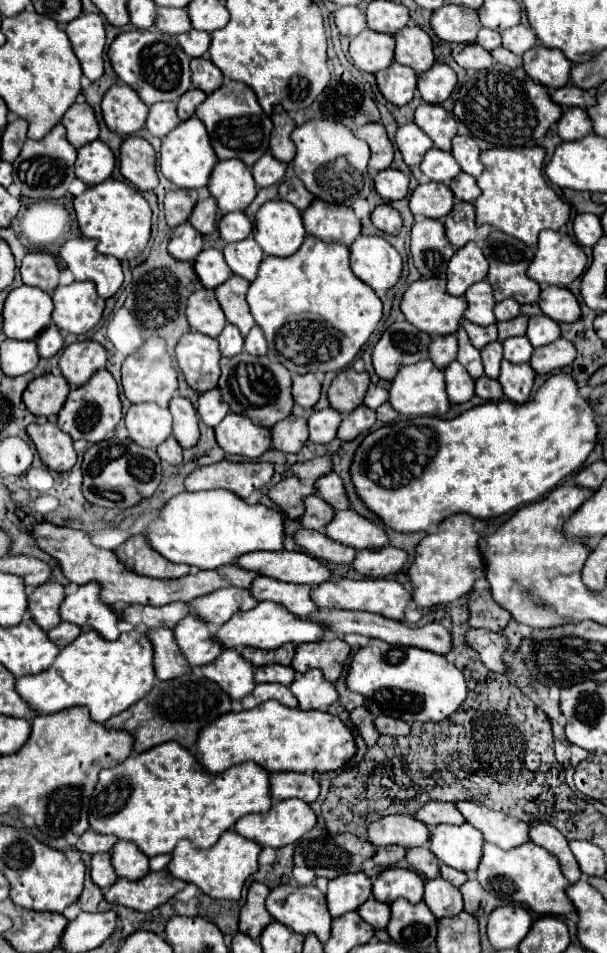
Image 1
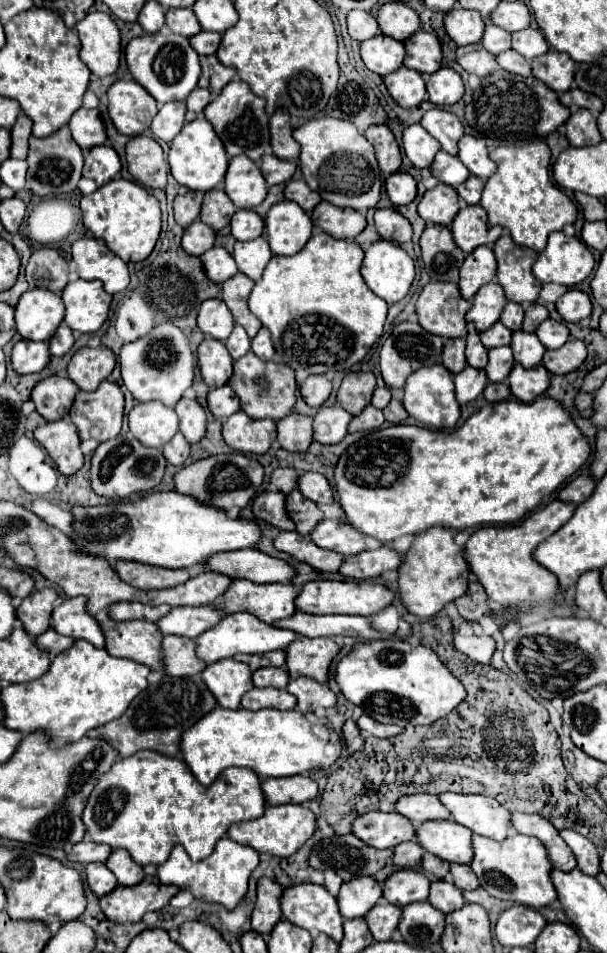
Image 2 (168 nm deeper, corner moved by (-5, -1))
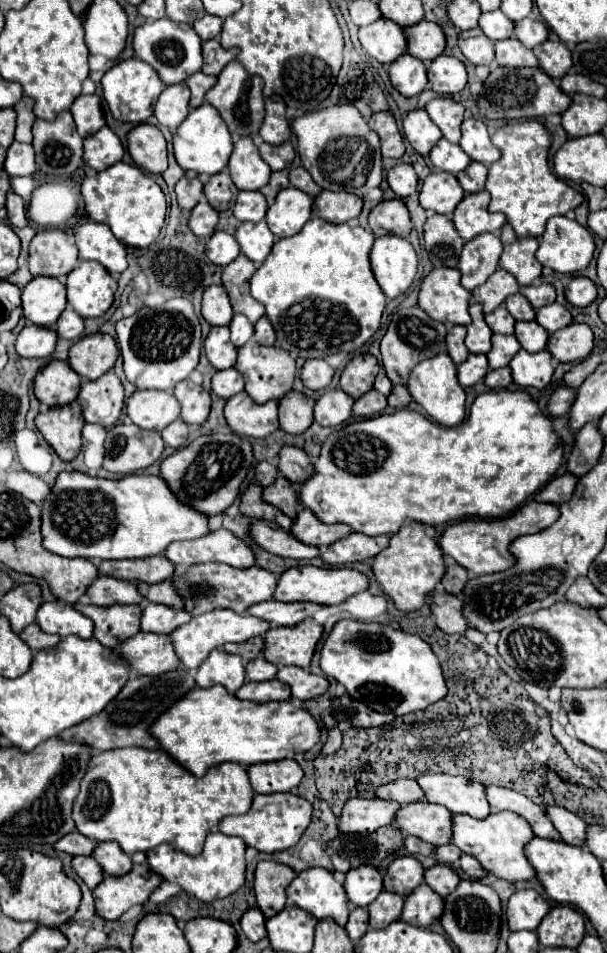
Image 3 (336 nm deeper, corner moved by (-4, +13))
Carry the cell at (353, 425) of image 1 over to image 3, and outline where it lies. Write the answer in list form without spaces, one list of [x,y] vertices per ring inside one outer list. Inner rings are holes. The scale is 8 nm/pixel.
[[[372,389],[354,403],[352,411],[356,417],[374,417],[374,415],[382,413],[384,409],[386,409],[386,397],[382,393],[378,393],[376,389]]]

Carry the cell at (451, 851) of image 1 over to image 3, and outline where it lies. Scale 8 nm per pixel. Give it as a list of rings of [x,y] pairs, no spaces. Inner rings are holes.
[[[420,801],[402,805],[394,825],[406,833],[420,837],[432,845],[446,845],[452,841],[452,813],[442,805]]]

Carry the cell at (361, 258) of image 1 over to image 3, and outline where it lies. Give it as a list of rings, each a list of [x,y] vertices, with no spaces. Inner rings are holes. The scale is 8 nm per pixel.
[[[392,233],[376,237],[370,249],[374,277],[388,299],[402,295],[416,277],[418,257],[414,247]]]

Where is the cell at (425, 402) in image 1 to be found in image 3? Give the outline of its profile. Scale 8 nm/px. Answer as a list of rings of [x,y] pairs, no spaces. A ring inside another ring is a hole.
[[[438,353],[436,357],[420,361],[416,369],[412,369],[408,379],[408,391],[412,399],[432,417],[432,421],[444,425],[444,427],[456,427],[464,421],[464,405],[466,405],[466,393],[460,387],[456,379],[456,365],[446,353]]]

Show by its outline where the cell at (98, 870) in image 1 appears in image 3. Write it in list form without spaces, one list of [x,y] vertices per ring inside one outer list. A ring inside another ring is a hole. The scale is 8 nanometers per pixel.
[[[78,855],[78,857],[74,857],[74,861],[72,861],[72,867],[74,867],[74,871],[84,879],[84,883],[90,887],[90,889],[94,889],[100,881],[102,881],[102,877],[104,877],[104,871],[102,871],[102,867],[96,863],[96,859],[92,857],[92,855]]]

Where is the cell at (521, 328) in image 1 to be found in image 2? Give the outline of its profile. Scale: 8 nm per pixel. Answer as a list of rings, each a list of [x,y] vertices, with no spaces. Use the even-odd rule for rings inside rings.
[[[531,303],[525,309],[525,321],[523,321],[523,331],[533,333],[545,319],[549,317],[549,311],[545,305],[541,303]]]

